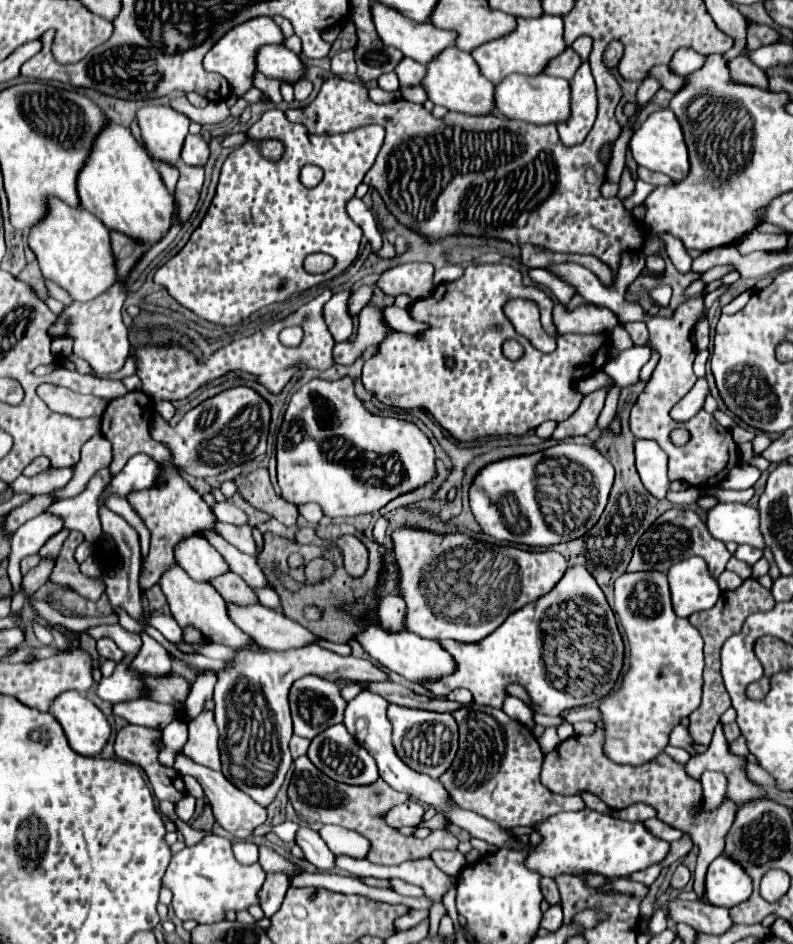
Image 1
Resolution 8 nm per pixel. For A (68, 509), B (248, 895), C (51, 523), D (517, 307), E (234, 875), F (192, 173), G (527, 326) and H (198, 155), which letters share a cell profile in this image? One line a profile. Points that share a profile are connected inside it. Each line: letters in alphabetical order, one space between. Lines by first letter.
A
B E
C
D G
F
H

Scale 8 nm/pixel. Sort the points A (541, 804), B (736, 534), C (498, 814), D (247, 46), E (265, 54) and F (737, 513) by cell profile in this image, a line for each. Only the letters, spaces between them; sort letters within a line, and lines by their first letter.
A C
B F
D
E

